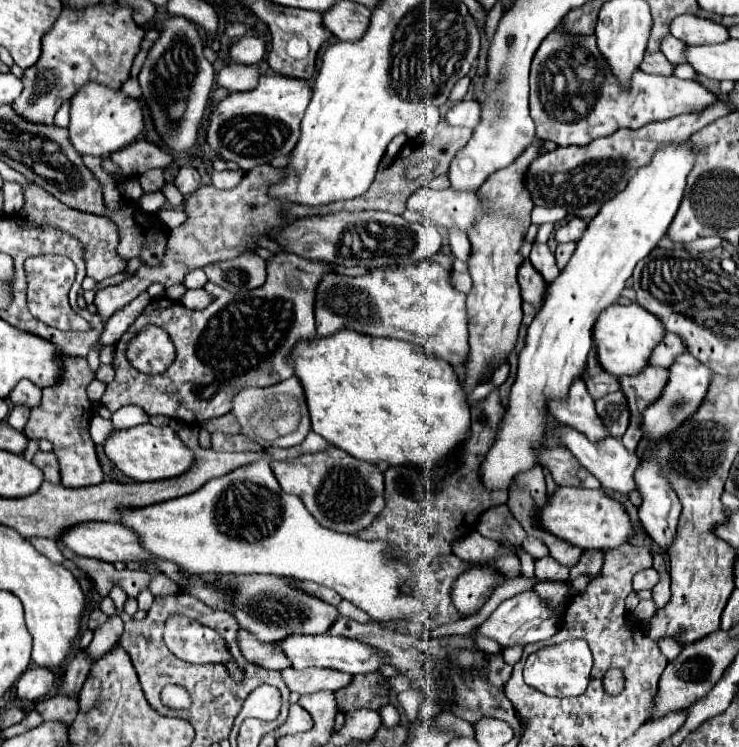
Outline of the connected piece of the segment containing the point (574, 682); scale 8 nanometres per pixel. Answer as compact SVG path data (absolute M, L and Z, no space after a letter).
M583 639L563 641L553 647L545 647L533 655L529 655L525 663L525 683L535 687L537 691L553 697L575 697L583 693L589 685L589 671L591 671L591 649Z

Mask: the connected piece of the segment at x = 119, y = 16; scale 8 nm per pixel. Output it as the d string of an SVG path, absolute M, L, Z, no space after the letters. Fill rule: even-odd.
M95 3L81 9L63 7L59 21L43 35L43 53L37 65L23 73L23 93L13 101L13 109L33 123L53 123L63 101L69 101L81 85L97 81L119 89L130 77L133 57L145 31L131 19L133 9L119 3Z

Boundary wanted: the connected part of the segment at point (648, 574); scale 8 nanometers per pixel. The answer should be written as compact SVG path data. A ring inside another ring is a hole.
M649 567L649 569L639 571L639 573L633 577L633 589L635 589L635 591L653 589L653 587L657 585L657 581L659 581L659 573L657 573L653 567Z

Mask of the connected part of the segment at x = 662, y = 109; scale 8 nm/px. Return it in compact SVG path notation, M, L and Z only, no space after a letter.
M553 31L543 39L541 47L535 53L535 63L539 61L561 61L563 63L563 75L567 77L567 87L575 89L575 99L571 99L569 109L577 111L577 123L575 121L557 121L553 119L541 99L539 89L531 91L531 117L535 121L535 133L543 141L553 141L557 145L587 145L593 139L607 137L615 133L621 127L637 129L639 125L645 125L649 121L663 121L671 119L675 115L683 113L701 113L705 107L711 107L719 101L719 95L711 93L707 87L703 87L697 81L685 81L677 77L661 77L661 75L647 75L643 71L637 71L631 83L631 89L623 89L619 81L611 75L605 59L601 57L595 37L567 37L563 33Z

